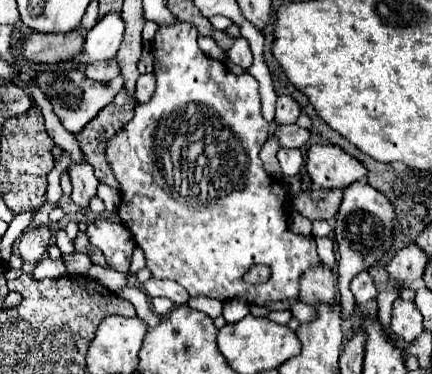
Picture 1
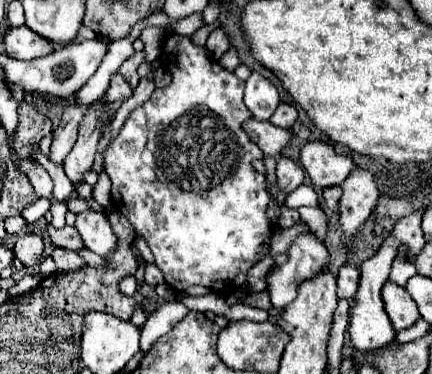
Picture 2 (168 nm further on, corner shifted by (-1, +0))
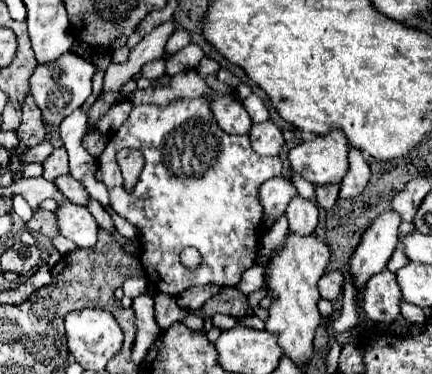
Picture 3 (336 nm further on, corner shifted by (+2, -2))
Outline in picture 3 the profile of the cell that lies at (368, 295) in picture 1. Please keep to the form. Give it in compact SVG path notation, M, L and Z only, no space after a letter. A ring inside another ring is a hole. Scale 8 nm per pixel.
M339 270L335 272L327 272L321 280L319 280L319 294L325 298L325 300L335 300L339 294L341 294L341 288L343 288L343 274Z

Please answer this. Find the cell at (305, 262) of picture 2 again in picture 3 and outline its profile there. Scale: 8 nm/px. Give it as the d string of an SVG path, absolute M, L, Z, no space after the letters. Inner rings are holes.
M299 194L289 200L287 206L287 220L289 220L289 230L297 234L311 234L317 228L317 204L313 200L305 200Z

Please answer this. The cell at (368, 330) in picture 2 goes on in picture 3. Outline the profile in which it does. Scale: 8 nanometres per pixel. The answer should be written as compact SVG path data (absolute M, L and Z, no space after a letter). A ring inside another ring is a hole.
M387 210L377 216L363 232L359 246L351 256L351 274L355 276L355 284L359 290L365 286L369 276L381 272L387 266L397 246L399 224L401 216L397 216L397 212L393 210Z

